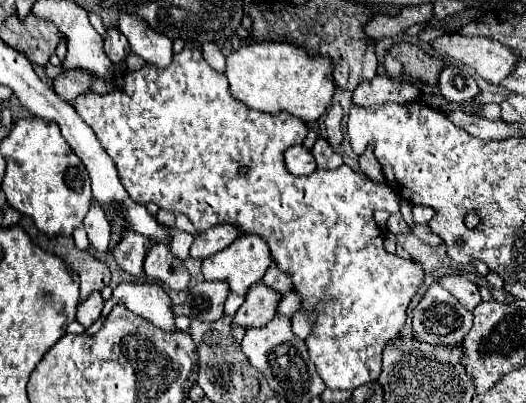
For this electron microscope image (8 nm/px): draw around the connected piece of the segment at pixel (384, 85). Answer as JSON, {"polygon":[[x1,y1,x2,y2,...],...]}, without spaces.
{"polygon":[[377,75,373,81,365,81,353,91,353,103,369,109,383,103,411,103,417,97,419,91,409,81,399,85,385,75]]}

